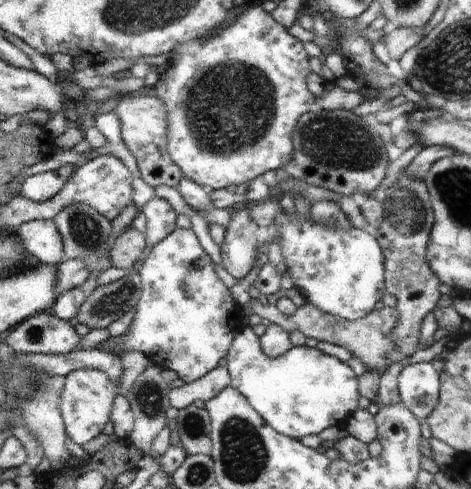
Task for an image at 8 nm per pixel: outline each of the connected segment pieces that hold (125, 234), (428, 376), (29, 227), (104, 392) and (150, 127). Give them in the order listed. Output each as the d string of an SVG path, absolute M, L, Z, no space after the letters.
M132 226L122 230L110 251L111 266L116 268L128 268L142 260L146 250L147 238L145 233Z
M431 362L413 363L400 372L397 387L401 401L421 420L438 404L441 380Z
M42 219L25 222L15 233L25 246L25 250L34 254L40 263L58 266L64 260L63 238L53 220Z
M81 368L65 376L65 384L61 392L60 412L67 430L68 441L73 449L92 440L102 433L106 423L110 421L110 413L114 397L118 395L118 387L105 372L95 368Z
M125 94L122 96L120 105L114 111L119 114L122 138L137 160L137 167L142 174L142 180L152 188L164 184L164 186L176 189L182 176L167 151L169 126L166 103L161 98L150 94Z

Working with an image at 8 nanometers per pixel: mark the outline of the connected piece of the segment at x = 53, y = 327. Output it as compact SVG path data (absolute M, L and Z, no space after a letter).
M52 311L32 315L23 320L3 336L16 353L20 354L66 354L80 350L77 344L80 337L76 336L74 327L67 320L57 317Z

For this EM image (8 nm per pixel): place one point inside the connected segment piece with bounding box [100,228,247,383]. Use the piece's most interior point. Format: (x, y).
(187, 319)

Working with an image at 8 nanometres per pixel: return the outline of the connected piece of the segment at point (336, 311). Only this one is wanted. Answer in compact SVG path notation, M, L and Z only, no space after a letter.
M282 212L272 224L277 228L274 239L279 237L282 244L282 256L285 266L301 294L308 303L312 303L321 312L353 321L362 319L363 316L374 311L374 306L382 300L384 296L384 281L386 258L382 258L379 241L375 239L369 229L357 229L352 227L347 231L342 229L331 229L321 224L314 224L309 215L299 216L296 212L288 215Z

